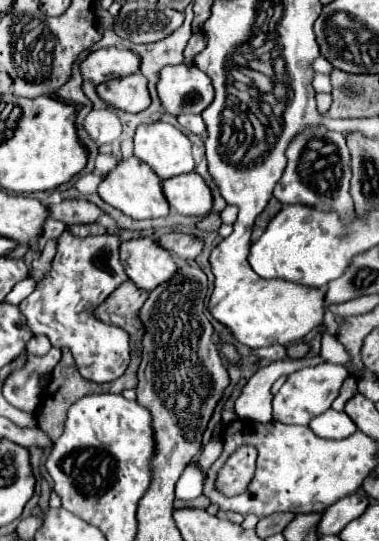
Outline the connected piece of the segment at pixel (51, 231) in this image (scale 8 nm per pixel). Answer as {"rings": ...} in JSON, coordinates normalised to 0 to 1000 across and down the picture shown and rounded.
{"rings":[[[127,403],[127,407],[121,407],[121,421],[116,421],[121,444],[142,444],[153,433],[164,433],[164,425],[169,425],[169,421],[174,421],[174,418],[169,418],[169,410],[153,410],[153,407]]]}

